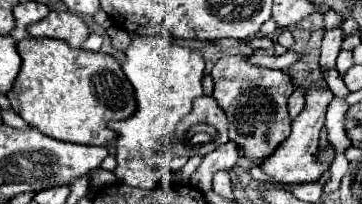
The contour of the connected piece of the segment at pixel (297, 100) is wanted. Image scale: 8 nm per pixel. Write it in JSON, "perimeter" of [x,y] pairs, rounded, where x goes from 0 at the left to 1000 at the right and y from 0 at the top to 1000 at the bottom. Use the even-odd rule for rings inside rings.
{"perimeter":[[[823,426],[823,436],[801,466],[801,495],[796,495],[796,554],[801,554],[801,583],[818,583],[823,544],[840,534],[840,456],[845,456],[845,436],[840,436],[840,426]]]}

